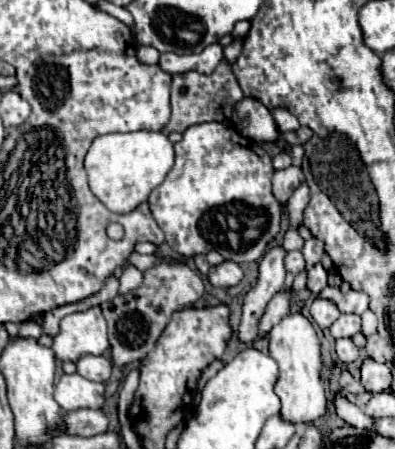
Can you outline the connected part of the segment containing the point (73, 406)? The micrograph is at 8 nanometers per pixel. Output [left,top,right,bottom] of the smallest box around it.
[54,373,104,411]

